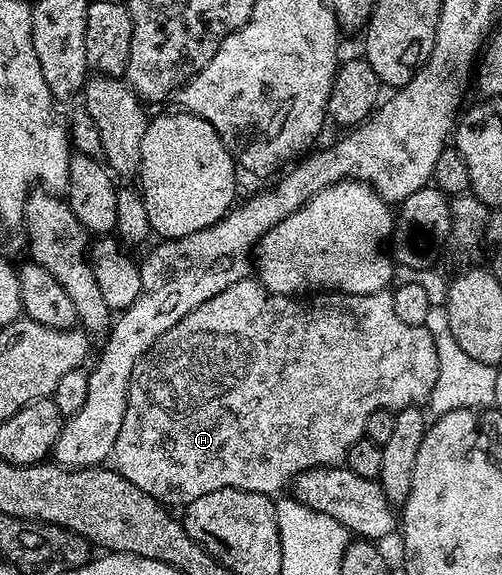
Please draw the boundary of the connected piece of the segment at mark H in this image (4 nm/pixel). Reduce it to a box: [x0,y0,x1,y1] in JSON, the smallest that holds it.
[112,279,437,507]

